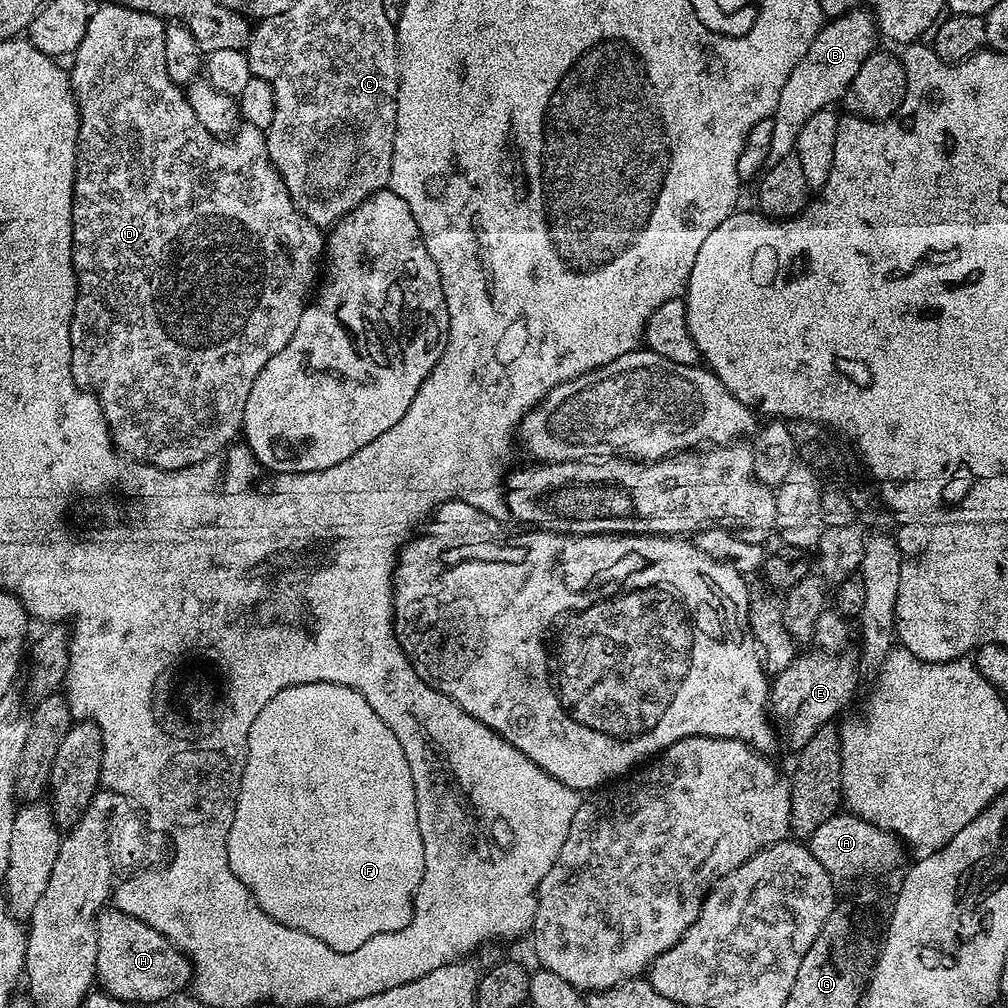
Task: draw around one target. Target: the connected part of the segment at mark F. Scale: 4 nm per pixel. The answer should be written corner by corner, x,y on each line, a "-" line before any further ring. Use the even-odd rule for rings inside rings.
310,682
278,690
278,694
258,710
258,718
254,718
254,726
250,726
246,770
239,773
239,777
240,792
228,835
230,870
234,870
238,882
250,890
267,916
274,918
274,922
282,922
282,926
302,930
302,934
310,934
310,938
318,938
318,942
326,942
328,948
339,952
353,952
378,934
390,934
410,926
412,905
426,870
424,843
418,830
414,774
410,774
410,762
406,762
402,742
398,742
394,730
374,714
374,706
370,706
358,690
334,682

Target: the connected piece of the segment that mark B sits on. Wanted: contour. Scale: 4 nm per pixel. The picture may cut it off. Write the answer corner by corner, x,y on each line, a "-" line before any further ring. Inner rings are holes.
862,8
833,17
821,27
779,94
778,106
771,116
774,129
768,154
770,162
781,160
795,151
798,133
811,114
843,99
861,63
875,49
875,40
878,40
875,20

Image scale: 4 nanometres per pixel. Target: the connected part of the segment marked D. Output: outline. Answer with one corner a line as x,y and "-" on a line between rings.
115,2
102,5
97,12
95,9
89,15
85,37
82,38
81,44
77,46
74,59
76,61
73,62
72,68
70,67
70,79
72,93
76,95
76,105
80,111
80,129
78,130
78,142
76,143
76,181
72,191
72,261
74,262
77,291
74,310
68,318
70,346
72,347
72,375
75,376
76,382
81,388
91,390
96,399
100,401
102,414
108,423
108,432
112,435
112,442
116,445
117,452
127,456
133,462
153,464
155,468
184,468
188,464
197,464
206,458
223,453
224,449
241,435
244,426
244,411
246,410
246,394
250,394
250,386
254,386
254,378
258,378
262,366
266,366
266,362
270,362
270,358
274,354
278,354
278,350
282,350
282,346
286,346
286,342
290,342
290,338
298,326
298,318
302,318
306,301
309,299
308,287
312,283
314,283
313,285
317,283
318,272
316,276
316,267
319,264
321,267
322,257
326,252
326,236
315,224
311,224
301,212
297,212
296,203
290,198
278,170
268,156
268,141
261,129
240,126
231,138
221,138
211,133
210,130
206,130
206,127
198,122
198,118
195,117
194,110
191,109
190,102
185,96
185,89
173,82
170,74
166,74
164,24
158,22
157,17
138,10
123,8

